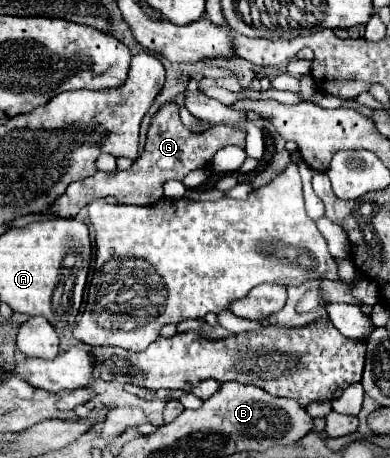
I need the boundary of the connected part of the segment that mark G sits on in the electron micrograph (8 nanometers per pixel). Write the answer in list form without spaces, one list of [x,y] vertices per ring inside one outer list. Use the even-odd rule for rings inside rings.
[[[171,101],[165,103],[151,119],[149,131],[147,131],[147,143],[143,153],[133,161],[133,167],[127,171],[97,171],[93,177],[83,179],[79,183],[73,183],[53,207],[49,207],[49,213],[55,217],[75,217],[81,207],[101,199],[101,197],[115,197],[119,203],[129,205],[151,205],[153,201],[159,201],[163,197],[163,183],[169,179],[183,181],[183,177],[193,169],[203,169],[209,165],[211,157],[227,147],[227,145],[239,145],[245,147],[245,131],[243,129],[231,129],[227,125],[215,125],[213,129],[205,133],[193,133],[189,131],[179,117],[179,107]]]

